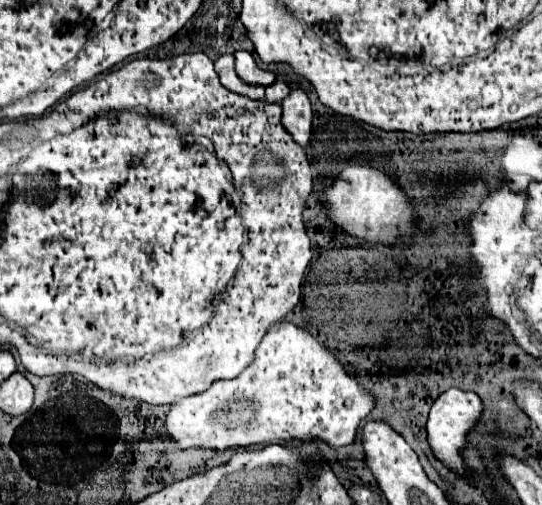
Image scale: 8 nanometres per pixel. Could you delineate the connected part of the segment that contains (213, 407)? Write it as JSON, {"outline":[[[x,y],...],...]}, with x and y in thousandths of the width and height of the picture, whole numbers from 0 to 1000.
{"outline":[[[511,636],[511,640],[504,640],[504,644],[496,648],[496,655],[493,655],[489,671],[482,675],[482,683],[478,683],[478,691],[474,691],[470,703],[474,703],[470,715],[467,715],[441,747],[434,747],[434,750],[426,750],[426,754],[397,754],[378,778],[367,778],[367,782],[356,782],[356,786],[341,786],[341,790],[330,790],[327,798],[319,798],[315,810],[312,810],[312,818],[304,822],[304,853],[297,857],[297,865],[301,865],[301,869],[312,865],[319,877],[327,877],[327,889],[334,889],[334,893],[338,893],[338,889],[360,885],[360,889],[389,889],[389,893],[397,893],[397,897],[415,893],[415,889],[437,889],[437,885],[467,885],[467,881],[474,885],[474,881],[533,877],[533,873],[555,873],[555,877],[566,877],[566,873],[592,873],[592,877],[603,877],[603,881],[625,889],[625,885],[648,881],[648,877],[655,873],[662,838],[688,814],[696,790],[688,786],[688,778],[681,778],[677,770],[670,770],[662,758],[655,758],[655,754],[648,750],[648,735],[618,707],[618,699],[614,699],[607,687],[592,683],[566,651],[555,651],[555,648],[548,648],[544,640],[537,640],[537,636]]]}

